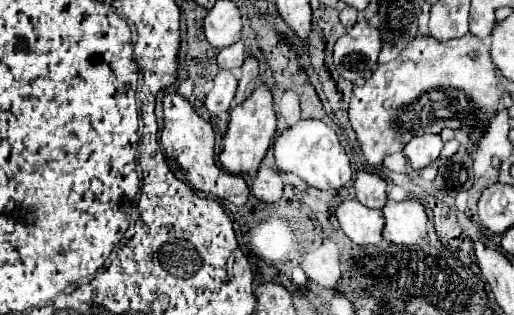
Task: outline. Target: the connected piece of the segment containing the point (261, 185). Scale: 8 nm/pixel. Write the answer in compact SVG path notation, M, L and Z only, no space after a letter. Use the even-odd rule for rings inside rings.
M261 165L251 181L251 191L263 203L277 203L283 195L283 181L279 179L277 171Z

